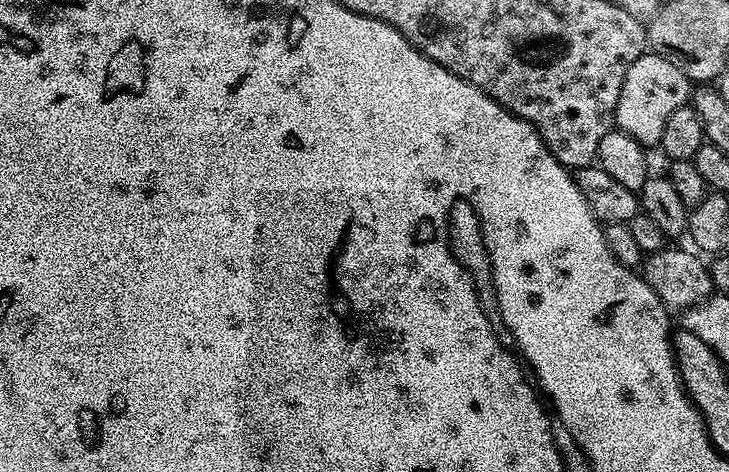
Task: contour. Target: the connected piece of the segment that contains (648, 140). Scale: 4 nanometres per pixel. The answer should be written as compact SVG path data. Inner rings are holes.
M651 50L645 51L644 55L639 56L626 70L626 78L622 78L622 90L618 94L616 106L615 127L630 134L630 138L634 138L634 142L641 144L644 149L655 149L662 138L662 130L666 130L670 114L685 107L693 91L693 81L689 80L688 75L678 65Z

